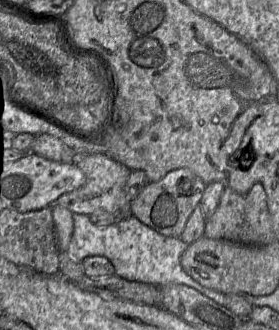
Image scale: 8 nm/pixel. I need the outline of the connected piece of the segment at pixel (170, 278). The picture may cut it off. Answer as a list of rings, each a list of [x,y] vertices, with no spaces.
[[[73,213],[73,223],[74,229],[66,253],[74,262],[81,263],[88,256],[104,256],[114,266],[115,274],[121,278],[152,285],[183,284],[226,307],[225,296],[201,286],[181,266],[180,258],[188,245],[180,237],[164,236],[133,215],[121,218],[109,226],[98,227],[91,222],[89,215]]]

